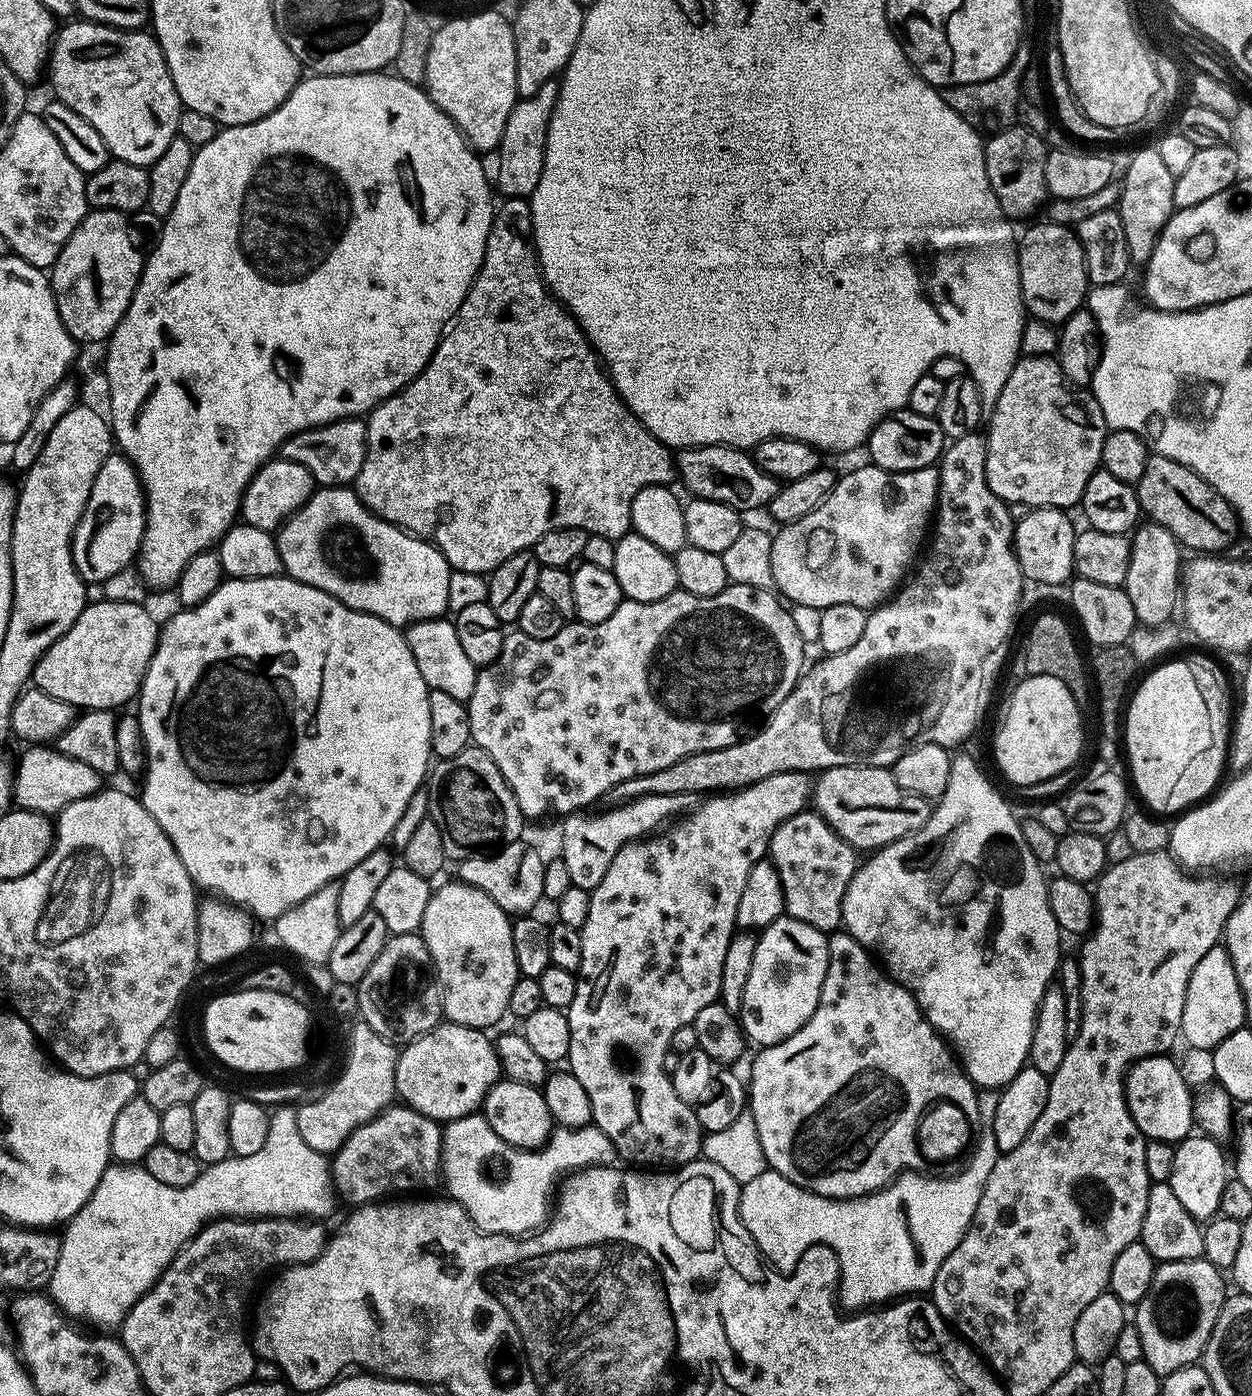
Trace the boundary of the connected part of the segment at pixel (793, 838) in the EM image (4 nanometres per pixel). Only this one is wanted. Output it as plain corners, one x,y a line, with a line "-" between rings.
805,810
786,818
774,830
772,841
768,844
767,855
780,875
784,911
795,920
806,922
821,930
836,930
841,927
840,907
850,878
858,867
857,849
851,848
841,836
820,817
815,810

